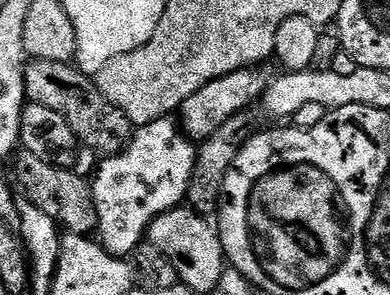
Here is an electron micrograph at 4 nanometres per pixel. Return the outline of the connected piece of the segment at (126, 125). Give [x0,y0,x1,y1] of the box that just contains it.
[25,60,135,157]

